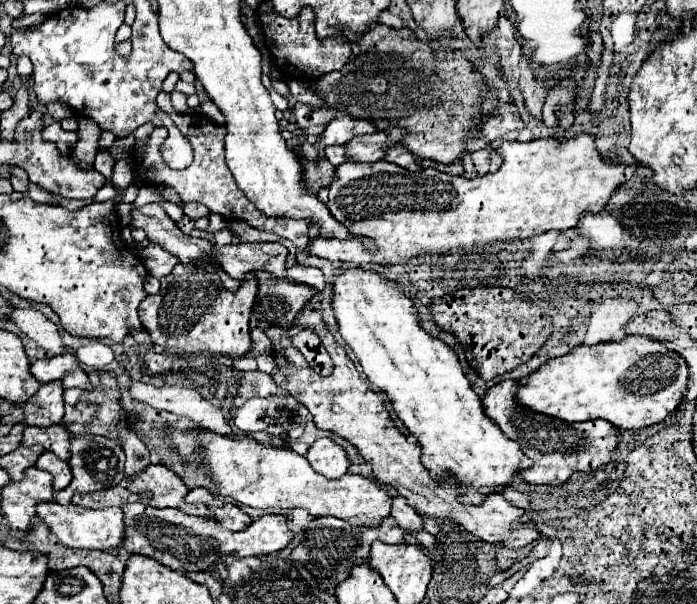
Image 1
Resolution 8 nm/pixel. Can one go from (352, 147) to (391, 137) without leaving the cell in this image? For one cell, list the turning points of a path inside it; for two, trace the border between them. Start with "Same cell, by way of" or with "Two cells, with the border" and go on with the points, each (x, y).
Same cell, by way of (359, 149), (376, 147)

